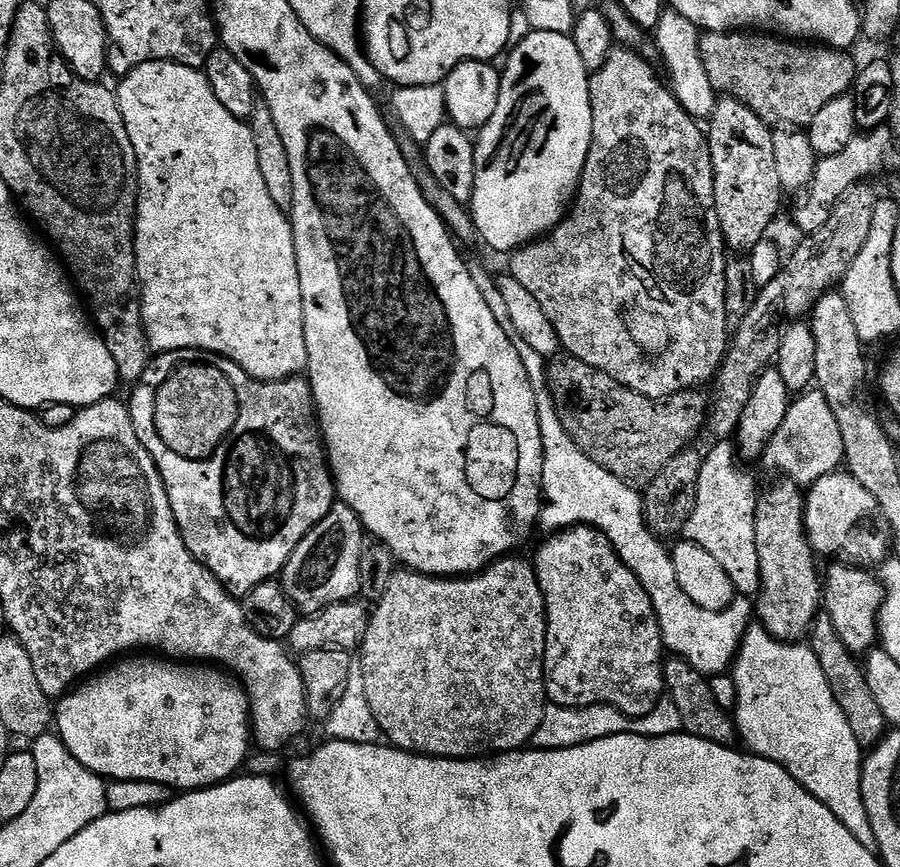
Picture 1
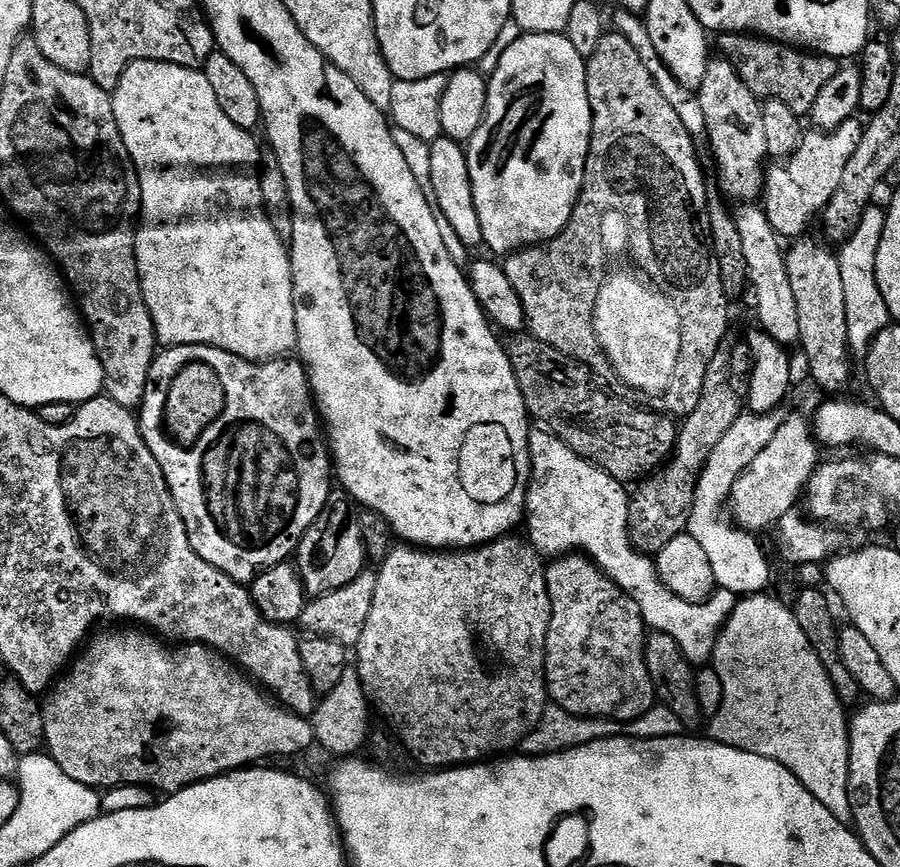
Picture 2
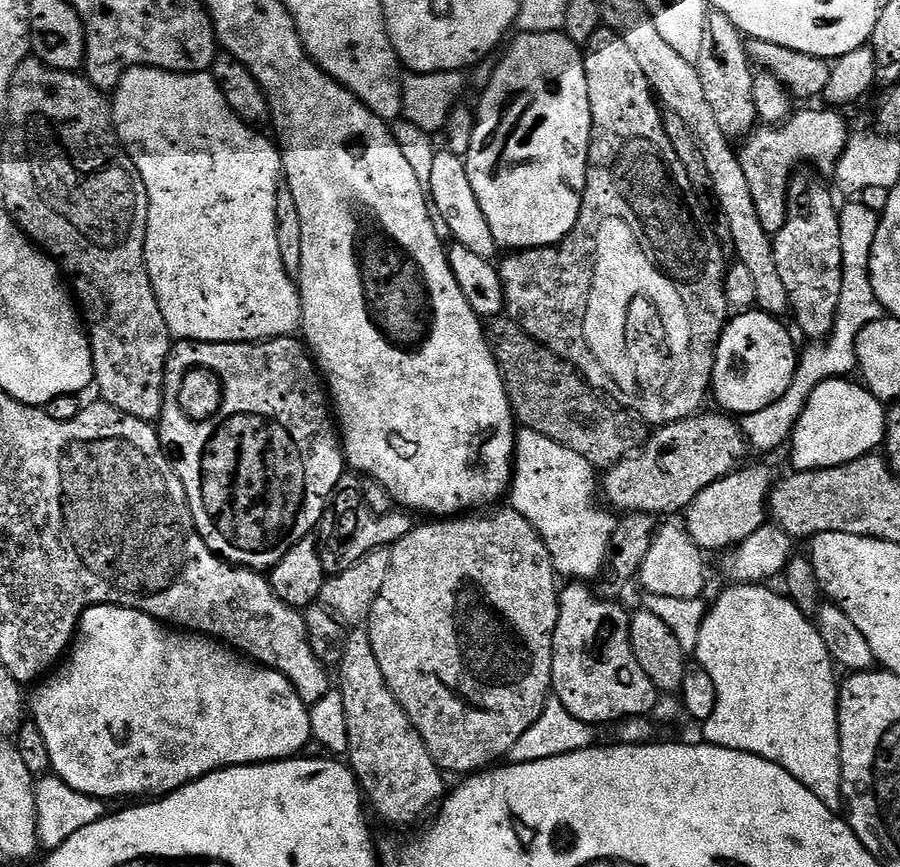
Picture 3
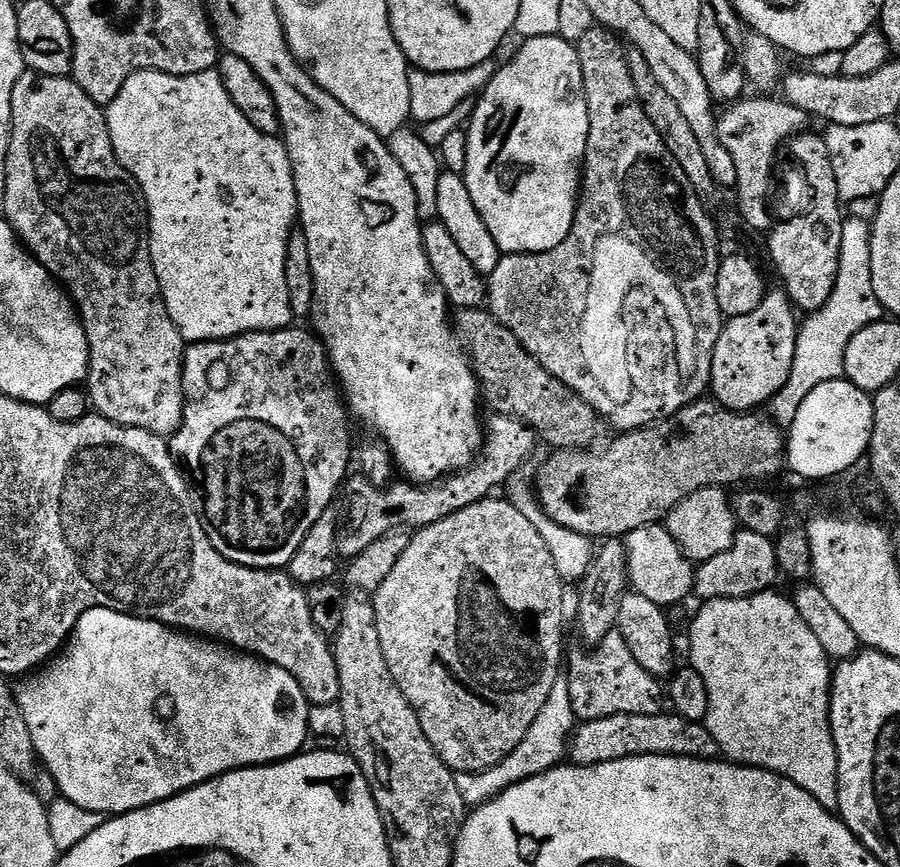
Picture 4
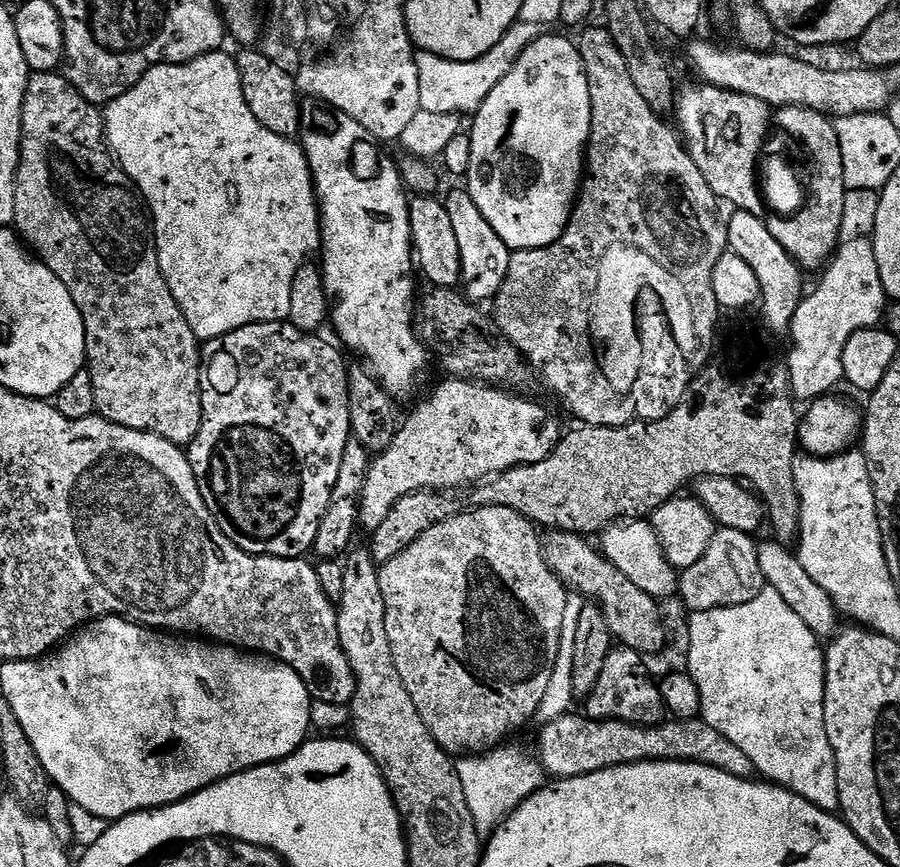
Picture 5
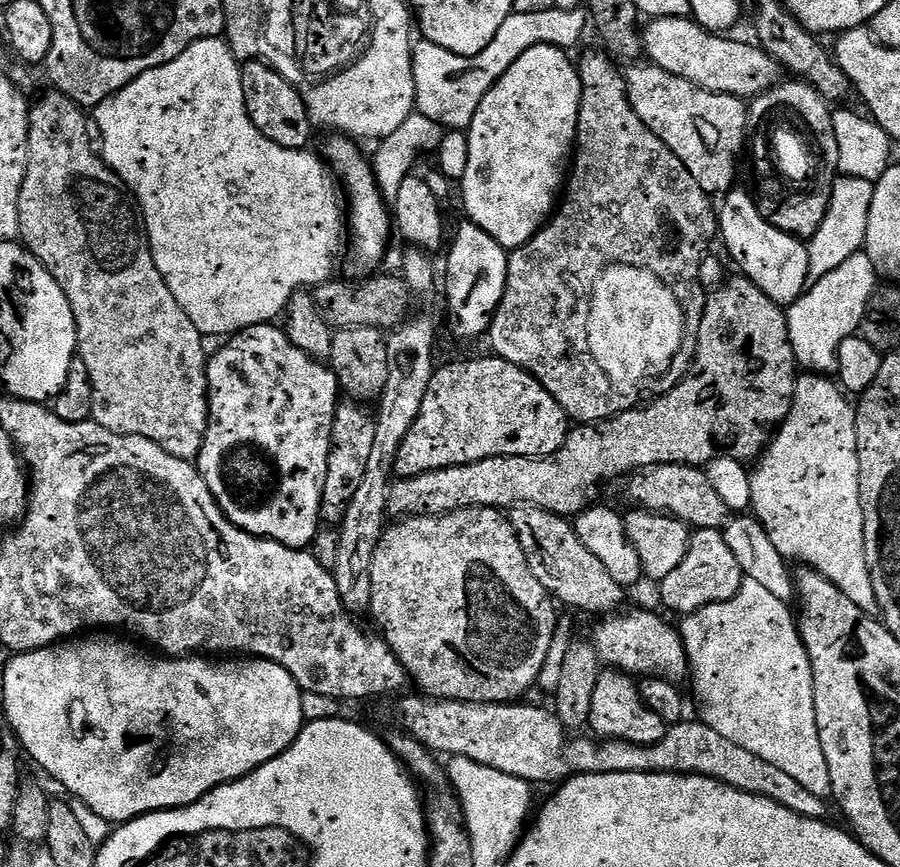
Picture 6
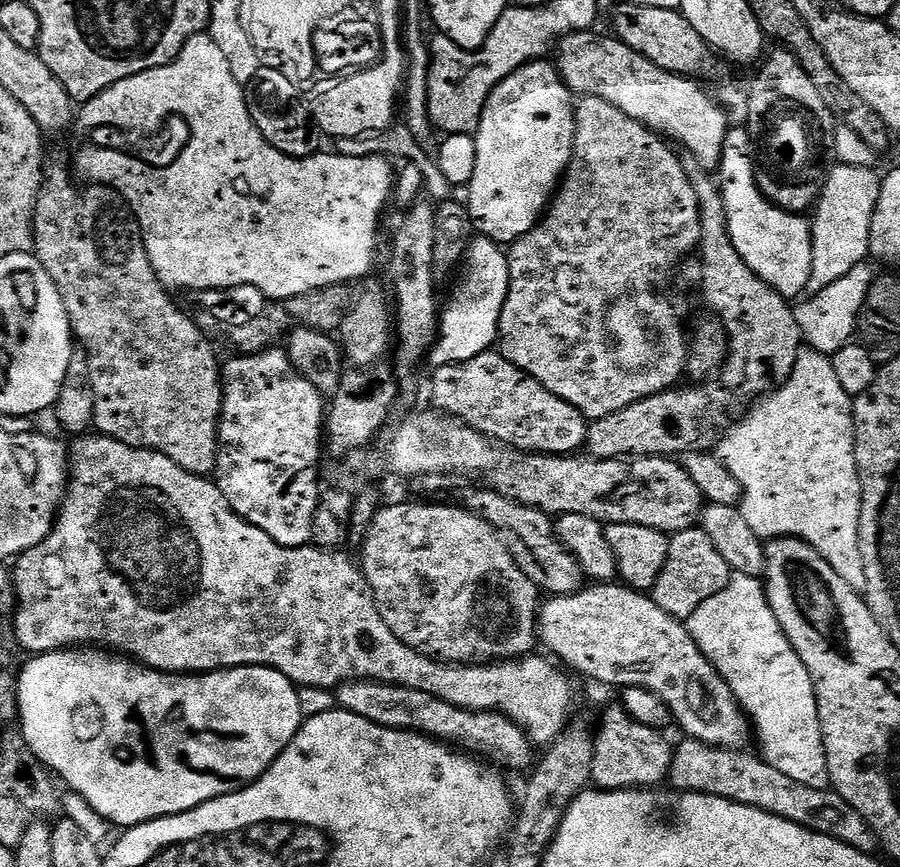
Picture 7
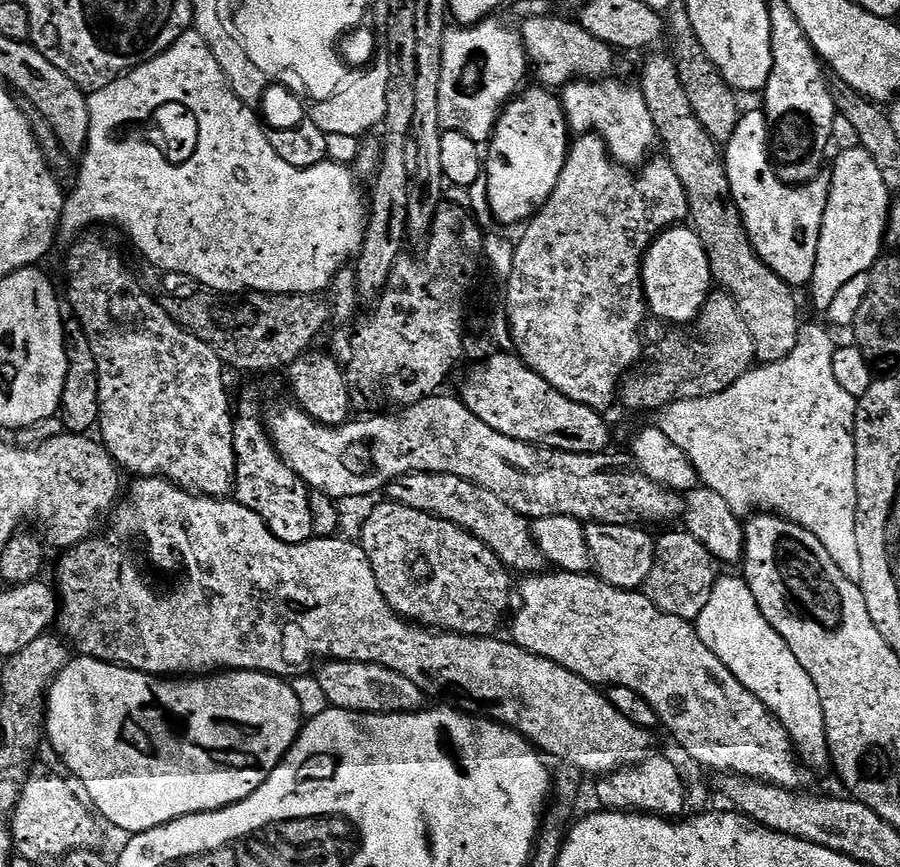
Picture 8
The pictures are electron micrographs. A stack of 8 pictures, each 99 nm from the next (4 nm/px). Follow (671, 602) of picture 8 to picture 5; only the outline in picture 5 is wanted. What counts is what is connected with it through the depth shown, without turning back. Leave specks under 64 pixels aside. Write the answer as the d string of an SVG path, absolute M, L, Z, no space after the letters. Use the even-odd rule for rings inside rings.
M717 527L710 546L706 546L706 554L678 576L678 600L688 607L689 613L742 606L758 598L766 585L762 568L758 566L758 544L752 540L755 539L747 532Z

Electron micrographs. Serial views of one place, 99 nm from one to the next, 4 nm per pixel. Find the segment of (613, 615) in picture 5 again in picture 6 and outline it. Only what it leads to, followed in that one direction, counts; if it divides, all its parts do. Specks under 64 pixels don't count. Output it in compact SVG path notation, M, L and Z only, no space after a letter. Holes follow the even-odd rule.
M518 508L511 513L512 525L520 535L520 545L534 570L534 578L542 582L544 589L561 605L577 608L580 612L593 612L596 618L616 614L625 607L625 585L614 580L610 570L590 554L590 550L578 538L571 519L547 512L541 508Z

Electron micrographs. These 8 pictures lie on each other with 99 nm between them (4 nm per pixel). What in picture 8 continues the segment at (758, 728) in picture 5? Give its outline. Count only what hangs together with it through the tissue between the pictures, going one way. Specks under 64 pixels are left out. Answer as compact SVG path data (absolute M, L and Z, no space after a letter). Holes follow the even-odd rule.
M721 575L710 594L710 602L694 621L696 633L706 646L750 690L769 708L780 725L788 732L799 763L809 773L829 771L832 755L826 738L826 718L822 714L822 698L818 698L818 686L802 670L802 662L794 658L794 650L786 646L782 634L766 622L750 586L739 575Z

